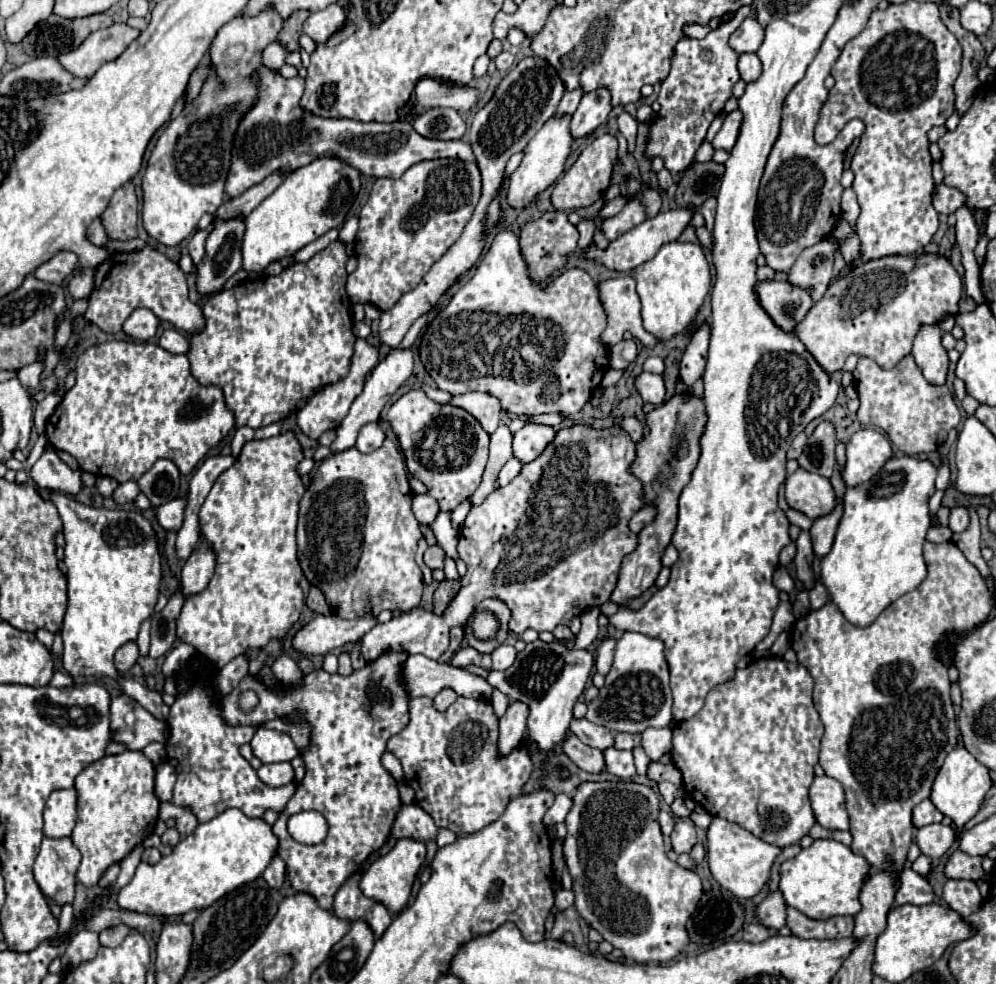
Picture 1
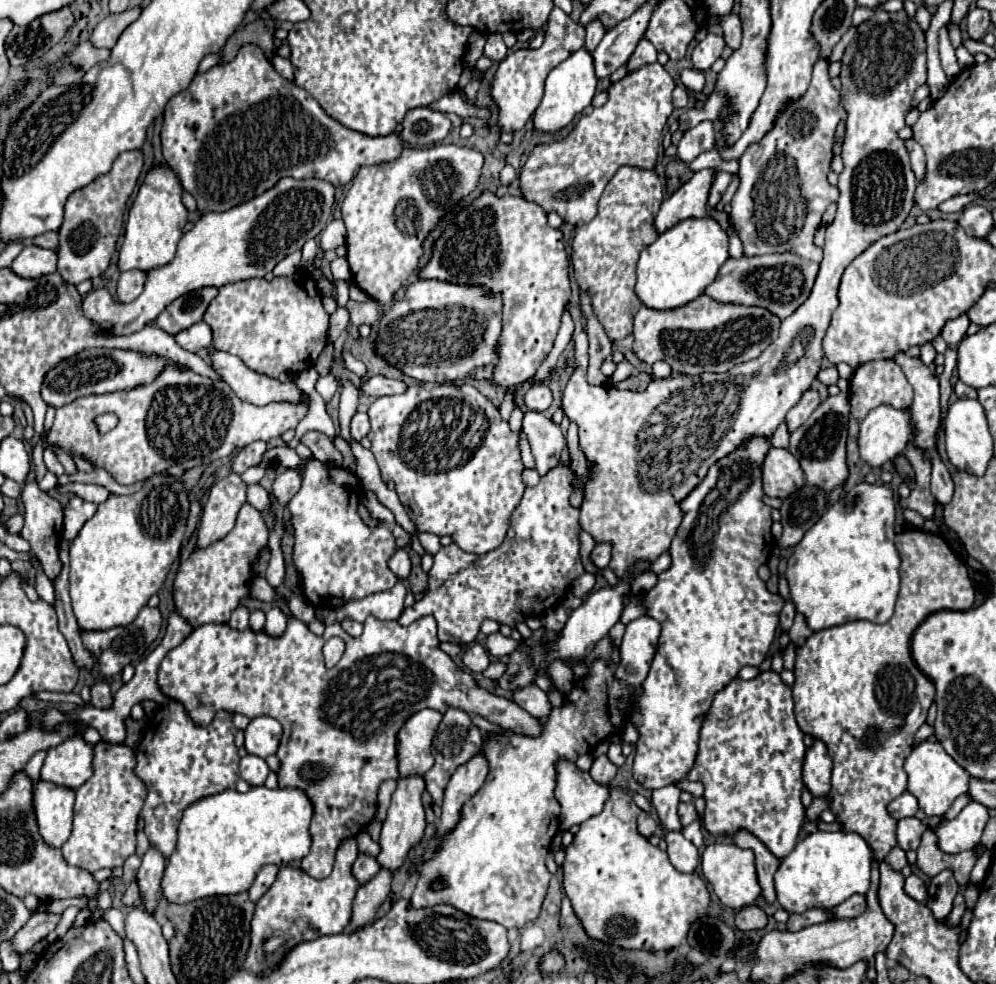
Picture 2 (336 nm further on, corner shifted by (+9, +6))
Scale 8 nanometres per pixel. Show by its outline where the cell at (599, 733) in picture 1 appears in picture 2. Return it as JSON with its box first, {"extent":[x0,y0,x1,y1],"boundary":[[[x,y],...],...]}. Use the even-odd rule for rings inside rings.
{"extent":[515,684,553,720],"boundary":[[[535,684],[533,688],[521,688],[521,692],[515,692],[515,704],[519,704],[523,710],[527,710],[531,716],[539,720],[545,720],[553,708],[547,692],[543,692]]]}

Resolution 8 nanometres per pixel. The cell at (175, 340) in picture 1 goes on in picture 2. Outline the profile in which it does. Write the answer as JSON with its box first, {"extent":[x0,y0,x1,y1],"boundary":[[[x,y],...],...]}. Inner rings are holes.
{"extent":[175,322,211,352],"boundary":[[[197,322],[187,330],[181,330],[175,336],[177,344],[189,352],[197,352],[201,348],[209,348],[211,346],[211,328],[205,322]]]}

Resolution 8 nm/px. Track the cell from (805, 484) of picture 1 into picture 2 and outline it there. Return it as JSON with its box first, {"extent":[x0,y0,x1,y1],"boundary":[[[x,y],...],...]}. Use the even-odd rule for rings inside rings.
{"extent":[763,448,805,498],"boundary":[[[771,448],[763,462],[763,490],[773,498],[787,498],[805,486],[805,474],[789,450]]]}

